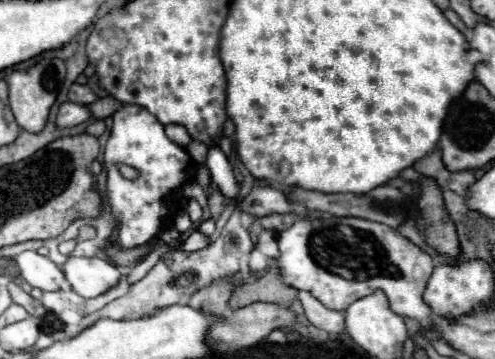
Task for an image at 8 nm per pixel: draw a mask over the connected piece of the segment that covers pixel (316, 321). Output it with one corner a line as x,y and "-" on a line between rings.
304,290
298,292
298,300
302,302
304,312
314,326
318,326
330,334
342,334
344,332
344,312
326,308
320,300
316,300
310,292
304,292

